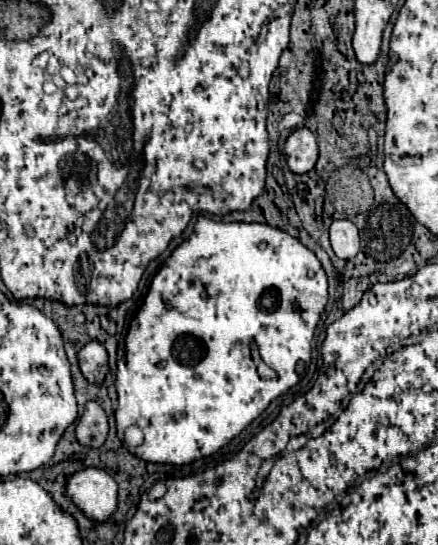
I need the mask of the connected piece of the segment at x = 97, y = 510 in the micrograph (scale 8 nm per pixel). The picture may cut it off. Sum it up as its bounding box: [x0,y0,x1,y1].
[64,467,118,523]

